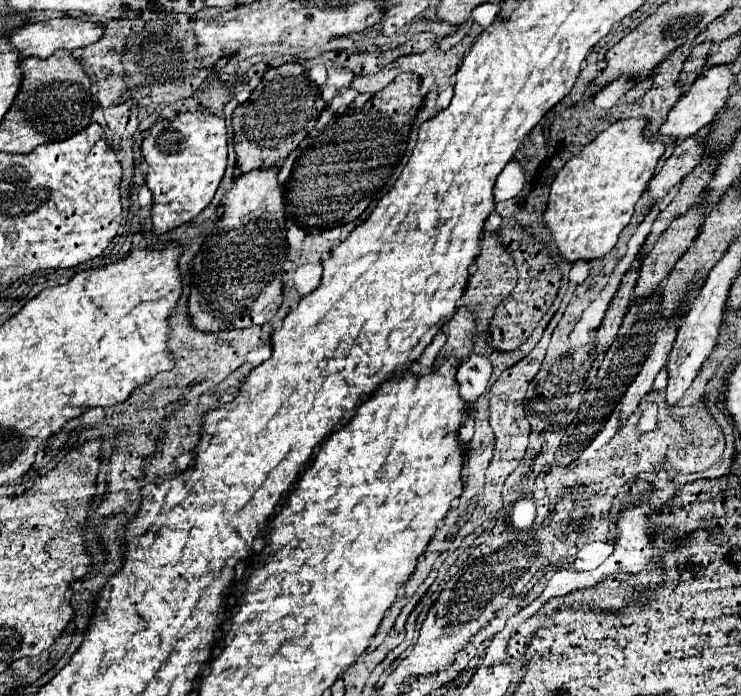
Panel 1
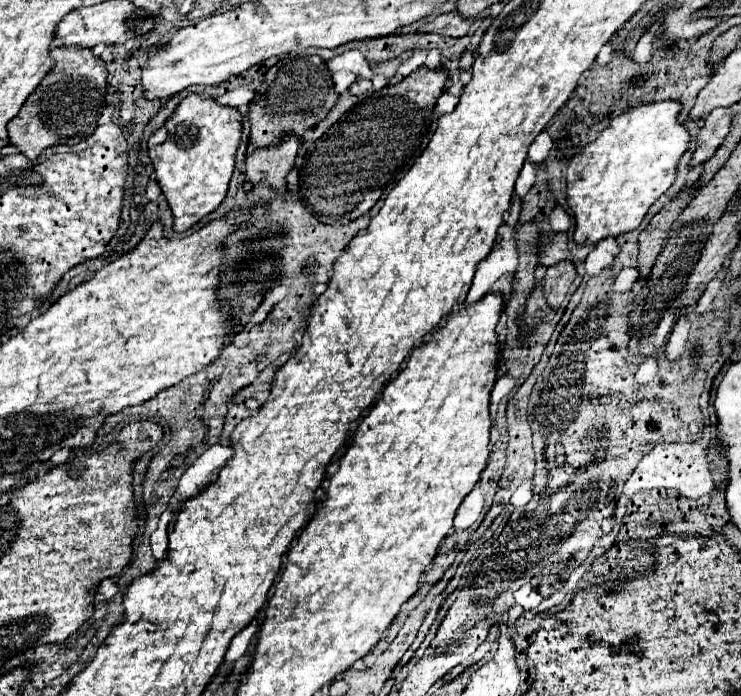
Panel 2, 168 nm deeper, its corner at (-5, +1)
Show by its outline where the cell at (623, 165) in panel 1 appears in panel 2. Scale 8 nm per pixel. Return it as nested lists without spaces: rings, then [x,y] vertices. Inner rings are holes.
[[[675,100],[651,102],[637,106],[609,122],[609,126],[599,134],[597,140],[587,144],[581,154],[577,154],[567,170],[567,204],[575,216],[573,240],[577,246],[599,244],[605,238],[617,238],[619,234],[635,230],[649,206],[673,184],[675,168],[681,154],[689,148],[689,134],[677,122],[681,106]]]

